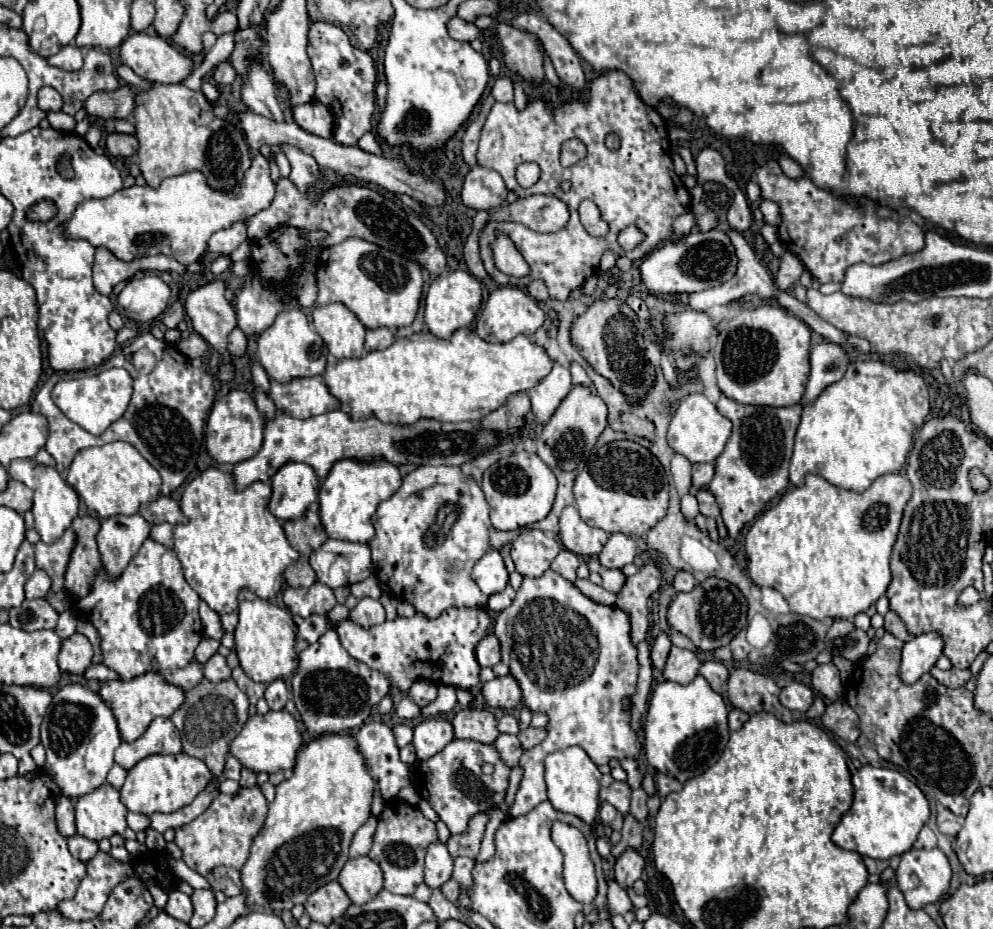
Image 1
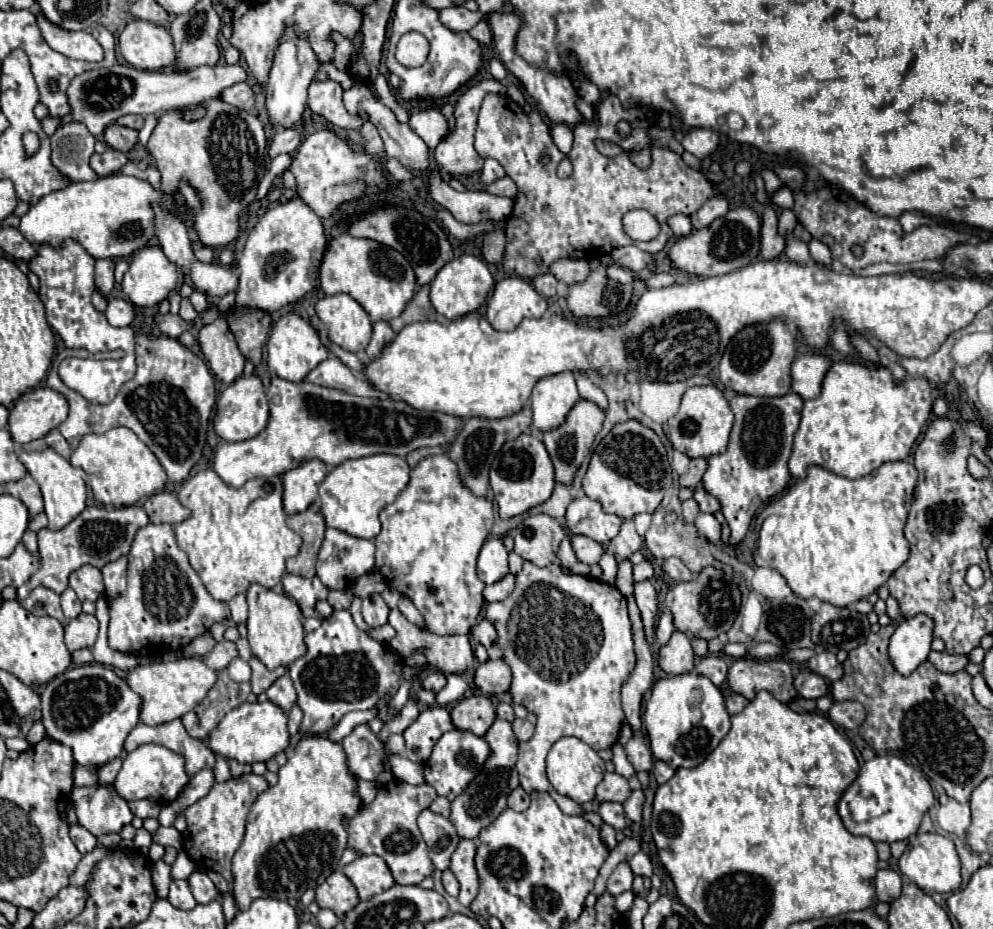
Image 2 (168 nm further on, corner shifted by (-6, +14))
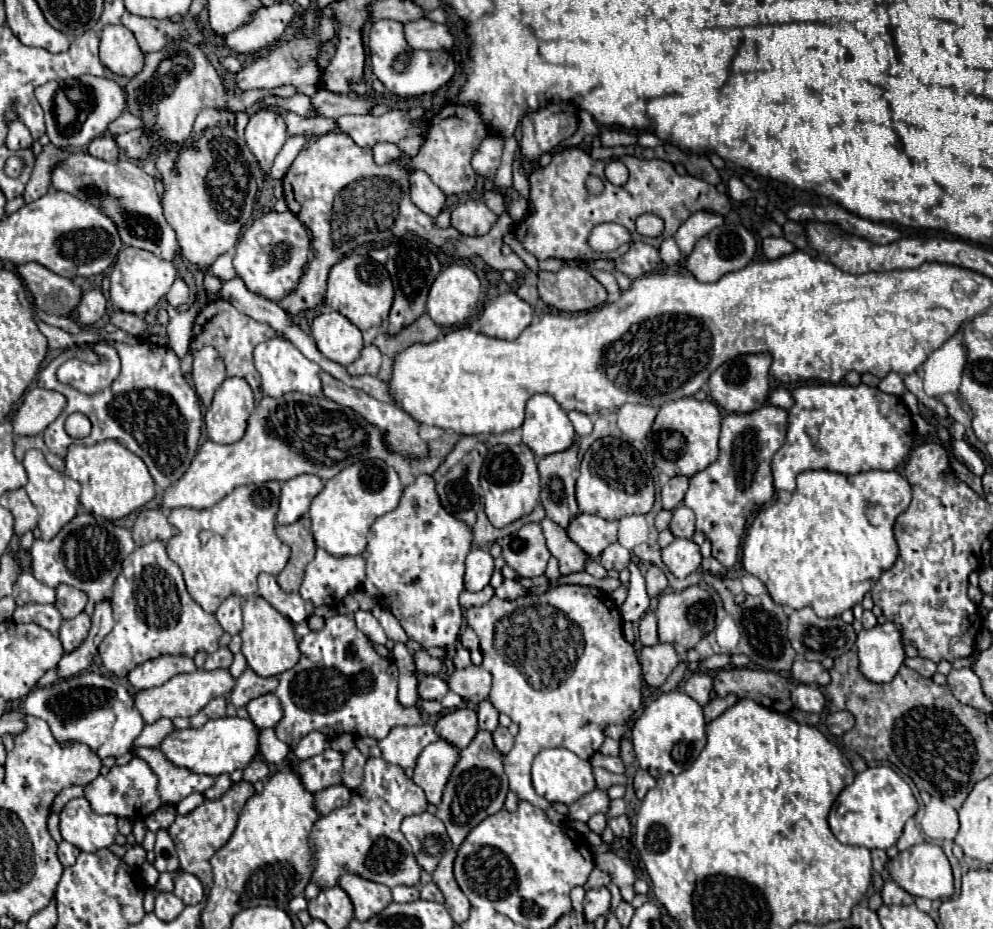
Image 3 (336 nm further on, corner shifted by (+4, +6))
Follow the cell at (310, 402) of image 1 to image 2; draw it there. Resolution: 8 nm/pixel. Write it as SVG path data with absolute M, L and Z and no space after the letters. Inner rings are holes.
M328 358L326 362L318 364L306 378L306 382L326 386L326 388L336 388L336 390L346 390L348 394L358 394L358 396L378 396L378 398L388 398L388 394L382 394L372 388L372 384L356 374L342 364L338 358Z

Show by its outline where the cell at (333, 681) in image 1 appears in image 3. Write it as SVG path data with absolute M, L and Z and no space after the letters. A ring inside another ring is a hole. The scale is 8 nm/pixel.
M336 614L336 616L328 618L322 630L310 632L308 636L300 638L298 648L302 652L300 662L294 668L290 668L278 676L280 684L274 692L282 706L282 720L276 724L274 732L292 750L312 730L318 730L318 732L326 734L328 738L336 738L336 736L348 732L356 738L370 736L374 740L382 740L394 726L424 724L424 718L422 718L418 706L402 706L398 702L398 668L396 668L394 660L378 656L378 652L374 650L370 640L364 636L362 630L356 628L356 624L350 616Z

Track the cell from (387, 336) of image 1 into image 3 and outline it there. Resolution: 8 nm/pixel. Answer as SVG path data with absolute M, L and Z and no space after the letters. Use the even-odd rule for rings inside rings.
M370 344L370 346L362 348L360 358L358 358L356 362L352 362L346 370L348 370L348 374L352 374L352 376L378 374L380 364L382 364L382 354L380 354L380 350L378 350L374 344Z

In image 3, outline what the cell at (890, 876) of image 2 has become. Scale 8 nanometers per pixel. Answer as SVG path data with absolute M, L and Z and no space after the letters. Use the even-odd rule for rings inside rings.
M886 882L884 884L884 888L882 888L882 898L884 898L884 904L888 904L888 906L892 906L892 904L902 904L902 906L906 906L906 904L914 904L914 896L912 894L908 894L904 888L900 888L896 882Z

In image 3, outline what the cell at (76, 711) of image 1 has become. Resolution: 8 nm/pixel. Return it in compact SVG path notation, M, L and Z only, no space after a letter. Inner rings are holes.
M82 672L52 686L32 690L24 700L24 712L46 720L58 742L88 744L102 760L126 754L144 728L144 720L134 706L134 696L122 684L94 672Z

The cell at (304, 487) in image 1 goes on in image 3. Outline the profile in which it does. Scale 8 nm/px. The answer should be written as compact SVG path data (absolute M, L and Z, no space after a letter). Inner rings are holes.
M300 474L284 482L282 496L280 496L278 524L292 524L304 514L308 514L312 500L316 498L316 494L320 494L322 488L324 488L324 482L314 474Z

